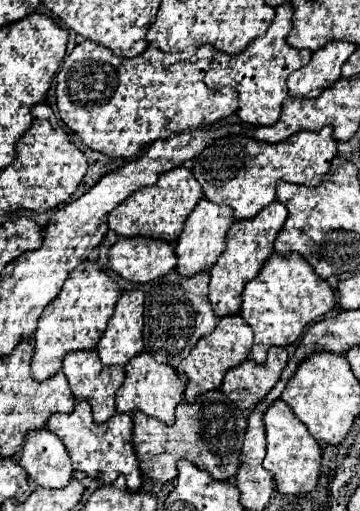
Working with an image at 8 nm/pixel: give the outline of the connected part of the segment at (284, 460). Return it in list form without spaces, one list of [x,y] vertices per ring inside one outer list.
[[[275,401],[265,413],[267,427],[267,457],[263,467],[273,473],[277,491],[283,495],[311,493],[321,475],[321,447],[309,435],[307,427],[295,417],[291,407],[285,401]]]

